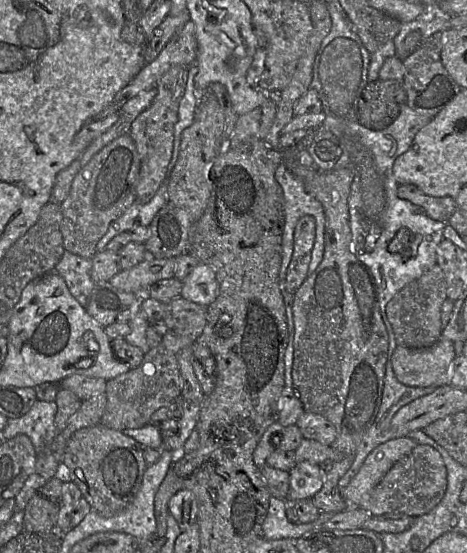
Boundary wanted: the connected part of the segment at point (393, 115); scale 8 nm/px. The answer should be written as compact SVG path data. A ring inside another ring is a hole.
M378 79L371 81L364 88L358 103L358 121L368 129L384 130L397 119L403 105L407 105L403 80Z

